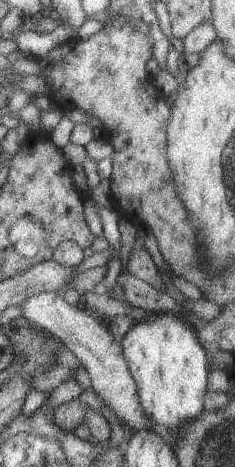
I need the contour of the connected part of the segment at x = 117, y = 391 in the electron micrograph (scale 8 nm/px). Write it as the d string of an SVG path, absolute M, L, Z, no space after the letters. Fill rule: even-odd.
M58 292L33 295L20 306L25 319L28 319L33 325L41 327L45 332L55 335L79 359L79 363L89 373L93 389L101 397L104 405L121 419L122 425L129 425L137 431L151 431L149 417L145 415L145 411L141 407L137 385L128 368L128 361L123 355L120 340L114 338L104 319L96 315L89 315L87 311L65 301L65 298Z

